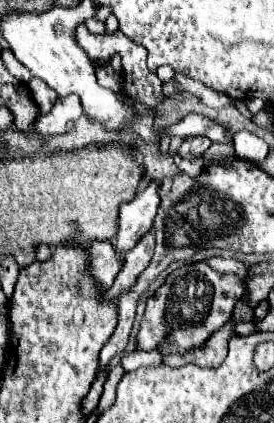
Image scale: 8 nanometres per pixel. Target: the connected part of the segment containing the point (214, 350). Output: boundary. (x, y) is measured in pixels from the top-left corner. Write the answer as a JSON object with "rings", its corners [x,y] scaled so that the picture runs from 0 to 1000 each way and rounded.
{"rings":[[[847,759],[847,768],[818,768],[810,778],[796,778],[796,787],[781,787],[766,797],[766,806],[752,806],[752,816],[737,816],[737,825],[715,825],[708,835],[686,835],[686,839],[606,839],[599,844],[599,858],[620,863],[620,868],[657,868],[657,863],[679,863],[679,858],[715,858],[730,868],[796,868],[810,863],[810,853],[825,849],[825,835],[832,835],[832,806],[839,797],[861,792],[854,783],[861,764]]]}

